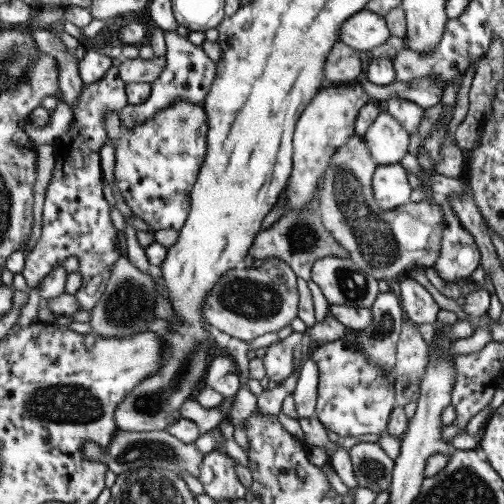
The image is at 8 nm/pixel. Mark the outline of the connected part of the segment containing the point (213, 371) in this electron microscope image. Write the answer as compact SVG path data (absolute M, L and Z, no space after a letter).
M227 356L214 357L206 367L203 385L213 388L222 398L231 398L239 388L239 370L233 359Z

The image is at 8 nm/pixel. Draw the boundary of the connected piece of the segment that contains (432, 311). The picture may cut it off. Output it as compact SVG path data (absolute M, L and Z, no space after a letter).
M407 275L399 281L399 296L405 317L416 326L436 322L438 308L431 294Z

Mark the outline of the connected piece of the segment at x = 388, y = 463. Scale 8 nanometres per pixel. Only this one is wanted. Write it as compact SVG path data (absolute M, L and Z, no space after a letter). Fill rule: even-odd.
M359 442L348 450L351 472L357 488L369 488L375 494L384 492L392 476L393 460L373 442Z

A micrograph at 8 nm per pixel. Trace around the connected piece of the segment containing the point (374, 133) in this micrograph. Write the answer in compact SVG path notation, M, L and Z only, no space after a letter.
M386 112L379 113L361 136L377 165L399 163L408 153L409 133Z

